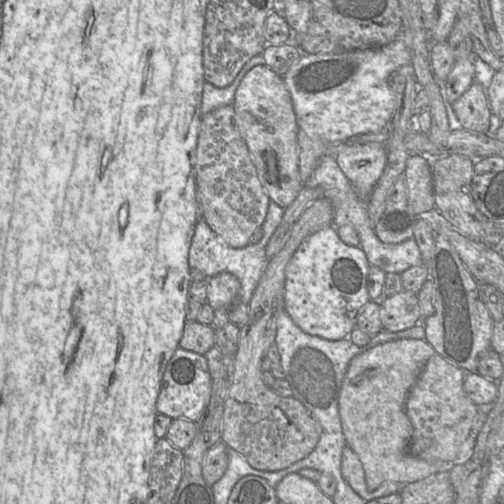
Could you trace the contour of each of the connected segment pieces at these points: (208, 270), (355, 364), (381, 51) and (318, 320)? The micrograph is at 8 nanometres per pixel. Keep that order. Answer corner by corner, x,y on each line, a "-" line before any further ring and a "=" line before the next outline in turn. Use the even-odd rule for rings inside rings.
270,200
267,215
262,225
263,237
255,244
248,244
242,248
228,246
201,217
197,220
195,231
192,237
188,263
190,269
201,270
207,278
211,278
221,272
229,272
237,277
241,285
240,301
249,304
252,294
263,275
269,258
266,256
266,245
276,228
281,224
284,215
284,208
=
401,338
378,344
357,354
349,362
339,392
339,416
346,445
354,450
361,461
369,491
374,491
384,481
407,485
439,471
449,471
449,463
428,462
409,453
412,425
406,413
406,400
425,363
435,353
426,340
=
400,34
379,48
301,54
283,76
298,126
310,137
318,137
331,147
339,147
353,136
377,133
388,128
396,107
396,96
389,85
389,76
398,67
410,63
411,50
=
334,225
308,236
297,248
285,270
284,306
305,333
327,340
348,338
358,315
370,301
367,275
370,263
360,246
345,244

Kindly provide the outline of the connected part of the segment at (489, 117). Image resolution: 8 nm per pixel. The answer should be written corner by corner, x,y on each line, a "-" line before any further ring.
474,80
451,105
464,129
491,134
495,119
489,106
486,88
480,82

